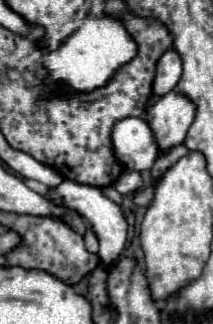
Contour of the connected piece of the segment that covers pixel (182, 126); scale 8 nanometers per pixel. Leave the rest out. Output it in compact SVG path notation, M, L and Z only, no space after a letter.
M165 94L149 108L145 120L149 122L159 154L167 154L171 148L185 142L193 118L193 104L179 94Z

